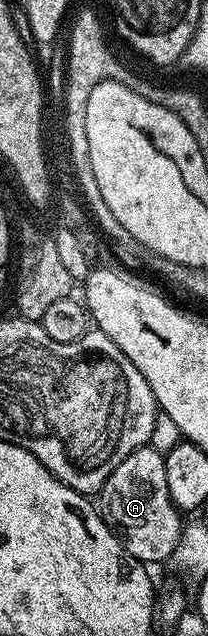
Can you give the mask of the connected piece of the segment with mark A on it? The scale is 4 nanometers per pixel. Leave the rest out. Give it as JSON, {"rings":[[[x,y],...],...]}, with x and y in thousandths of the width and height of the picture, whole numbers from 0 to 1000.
{"rings":[[[731,701],[654,706],[500,756],[462,775],[471,808],[577,851],[615,873],[668,885],[793,887],[846,851],[875,841],[885,816],[808,781],[808,756],[788,745],[793,714]]]}

